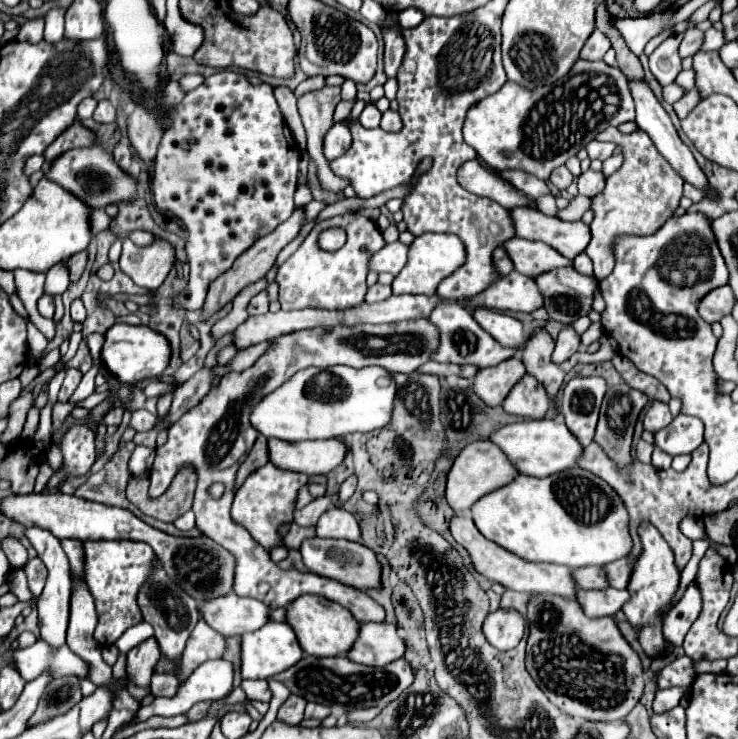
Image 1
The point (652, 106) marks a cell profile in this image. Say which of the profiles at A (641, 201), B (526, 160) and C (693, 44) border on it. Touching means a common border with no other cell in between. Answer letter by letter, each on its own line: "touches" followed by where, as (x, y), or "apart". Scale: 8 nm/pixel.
A: touches (660, 154)
B: touches (631, 97)
C: apart

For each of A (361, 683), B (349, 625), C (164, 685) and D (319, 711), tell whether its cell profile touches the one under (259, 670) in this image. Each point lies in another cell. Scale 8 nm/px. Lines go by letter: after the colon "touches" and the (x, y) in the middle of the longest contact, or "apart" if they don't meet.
A: touches (289, 667)
B: touches (296, 636)
C: apart
D: apart

